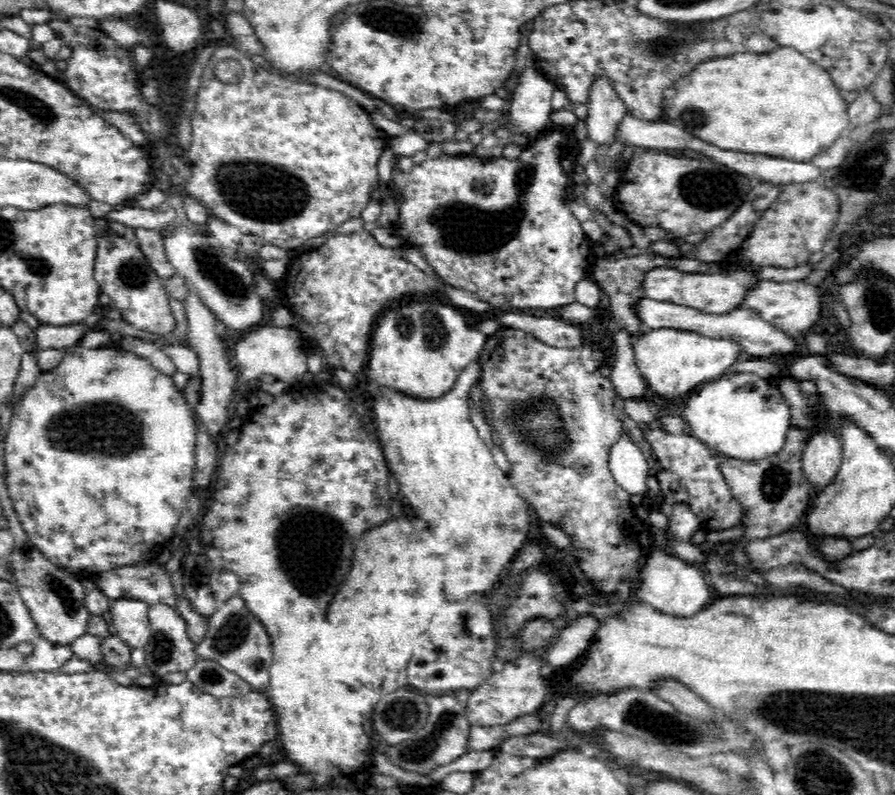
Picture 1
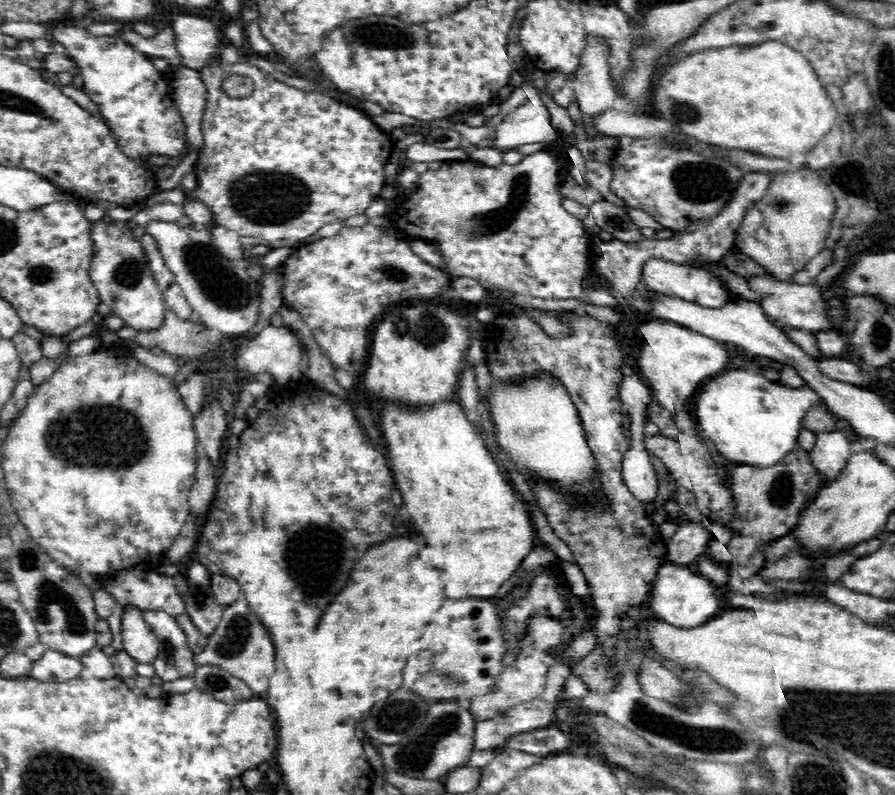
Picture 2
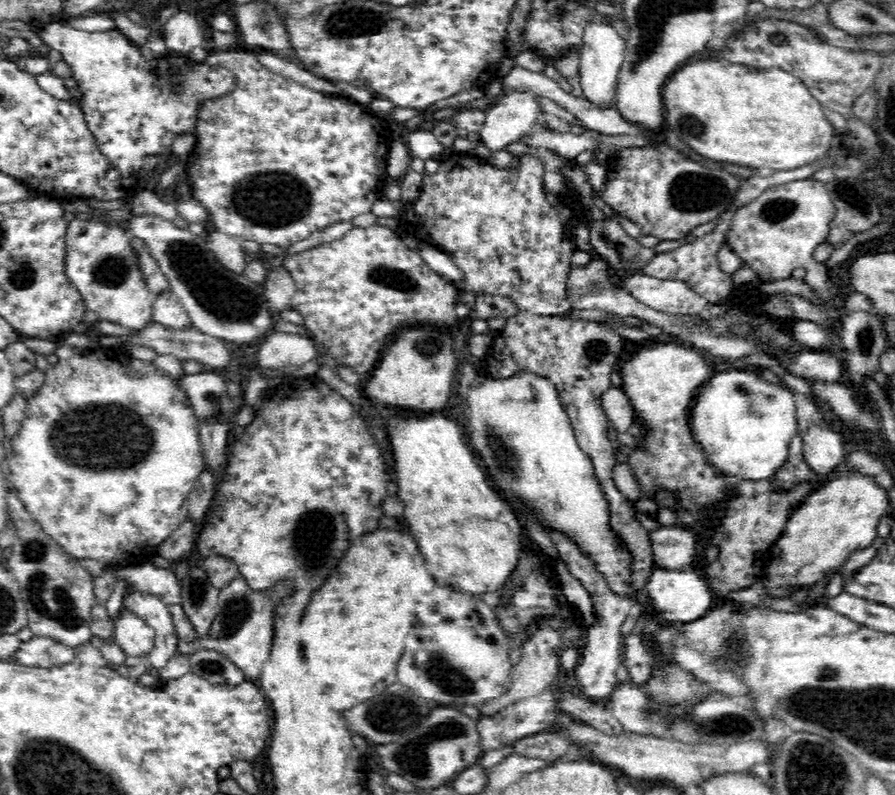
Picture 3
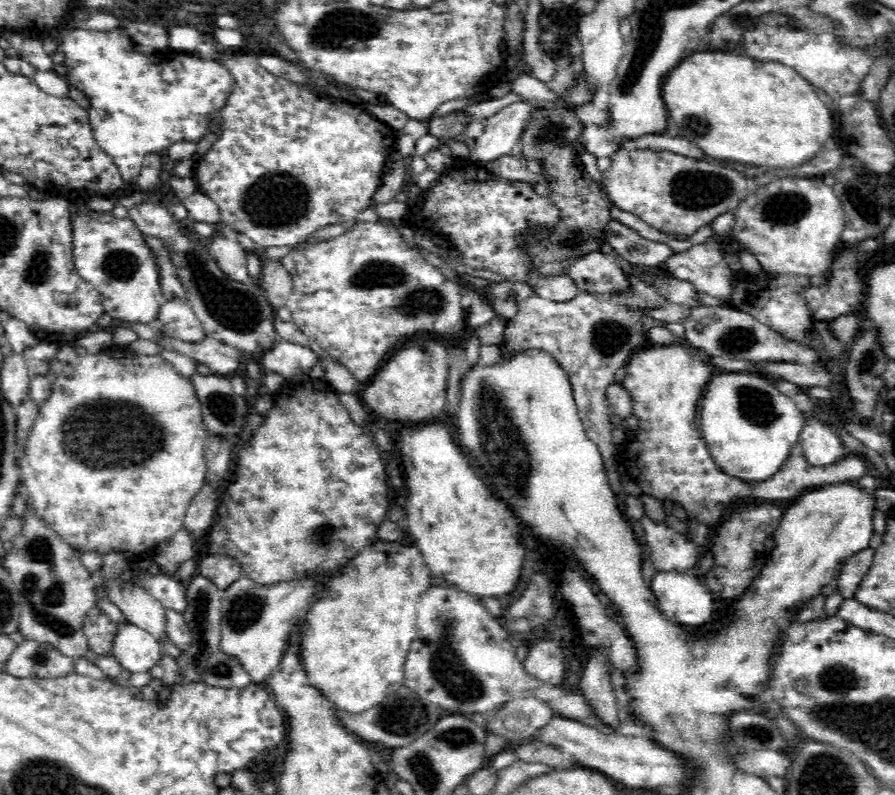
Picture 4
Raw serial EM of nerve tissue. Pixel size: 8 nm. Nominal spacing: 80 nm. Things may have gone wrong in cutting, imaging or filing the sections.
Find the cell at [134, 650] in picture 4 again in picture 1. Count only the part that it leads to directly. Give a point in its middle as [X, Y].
[130, 618]

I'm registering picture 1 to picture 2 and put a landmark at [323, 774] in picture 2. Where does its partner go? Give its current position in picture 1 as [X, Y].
[326, 767]

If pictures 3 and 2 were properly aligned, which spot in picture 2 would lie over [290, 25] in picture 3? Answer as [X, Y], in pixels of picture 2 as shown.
[304, 35]

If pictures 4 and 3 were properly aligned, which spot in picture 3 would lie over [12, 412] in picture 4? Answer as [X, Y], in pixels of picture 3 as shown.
[3, 418]

